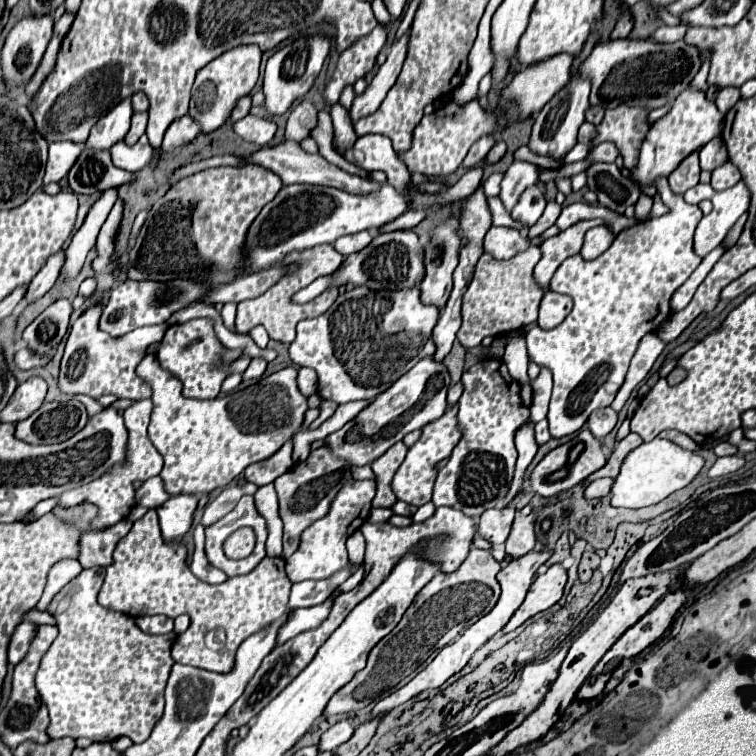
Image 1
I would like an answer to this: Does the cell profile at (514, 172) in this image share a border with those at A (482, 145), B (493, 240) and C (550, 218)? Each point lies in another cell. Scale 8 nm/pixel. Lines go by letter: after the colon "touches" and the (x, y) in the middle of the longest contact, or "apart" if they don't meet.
A: apart
B: apart
C: apart

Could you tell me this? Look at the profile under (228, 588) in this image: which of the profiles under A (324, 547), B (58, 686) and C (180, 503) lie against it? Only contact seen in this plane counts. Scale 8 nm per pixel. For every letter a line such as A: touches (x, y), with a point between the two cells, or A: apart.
A: touches (286, 574)
B: touches (106, 606)
C: touches (161, 531)

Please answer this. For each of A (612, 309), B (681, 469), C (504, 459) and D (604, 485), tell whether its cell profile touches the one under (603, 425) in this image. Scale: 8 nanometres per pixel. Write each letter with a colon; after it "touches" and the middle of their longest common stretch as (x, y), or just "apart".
A: touches (593, 411)
B: apart
C: apart
D: apart

